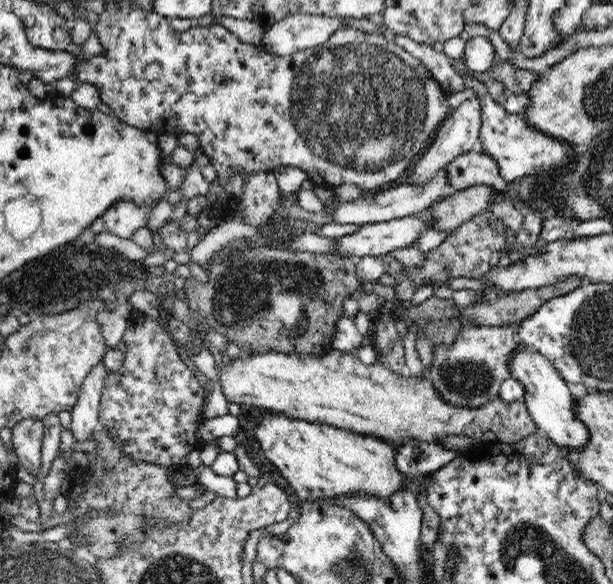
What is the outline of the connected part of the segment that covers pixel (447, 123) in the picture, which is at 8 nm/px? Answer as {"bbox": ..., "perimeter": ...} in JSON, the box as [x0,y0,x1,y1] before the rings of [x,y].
{"bbox":[402,94,481,184],"perimeter":[[[475,94],[472,99],[464,101],[455,110],[452,110],[446,119],[441,123],[440,130],[436,133],[434,141],[424,152],[418,161],[412,166],[412,173],[408,174],[406,181],[402,184],[426,184],[436,173],[440,172],[445,165],[448,165],[455,157],[475,151],[481,151],[479,140],[480,123],[480,104],[479,97]]]}

